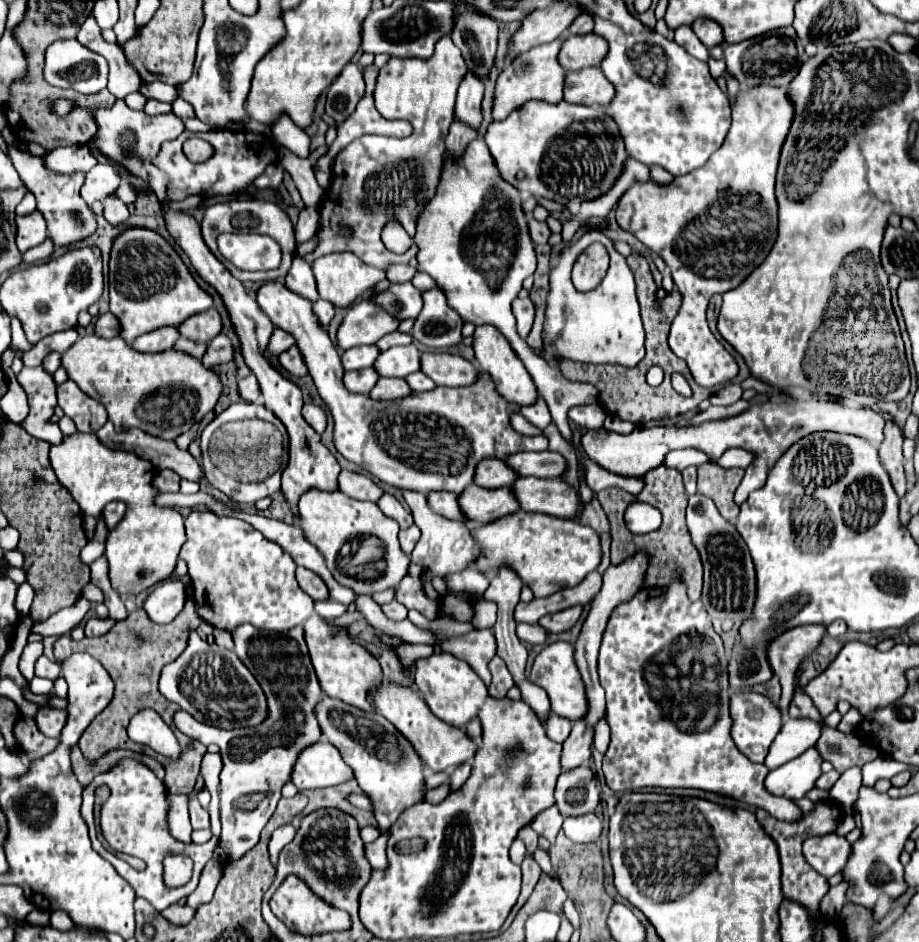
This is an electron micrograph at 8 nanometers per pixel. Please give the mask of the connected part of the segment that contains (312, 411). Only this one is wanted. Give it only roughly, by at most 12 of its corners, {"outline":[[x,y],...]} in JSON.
{"outline":[[309,403],[303,417],[319,435],[327,427],[323,407]]}

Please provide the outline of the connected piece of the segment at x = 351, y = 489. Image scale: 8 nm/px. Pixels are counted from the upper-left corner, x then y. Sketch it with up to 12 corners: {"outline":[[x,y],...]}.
{"outline":[[341,471],[339,489],[359,501],[385,493],[373,479]]}

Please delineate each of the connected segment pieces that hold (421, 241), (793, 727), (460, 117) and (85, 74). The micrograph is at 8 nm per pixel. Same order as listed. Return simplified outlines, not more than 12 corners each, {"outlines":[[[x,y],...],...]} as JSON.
{"outlines":[[[481,137],[445,161],[413,239],[465,323],[495,325],[573,443],[567,381],[517,333],[535,273],[519,189]],[[839,711],[787,719],[771,743],[765,765],[779,765],[813,747],[821,727],[837,727]],[[467,73],[457,93],[455,119],[479,129],[483,83]],[[77,39],[47,49],[45,79],[85,95],[107,87],[107,59]]]}

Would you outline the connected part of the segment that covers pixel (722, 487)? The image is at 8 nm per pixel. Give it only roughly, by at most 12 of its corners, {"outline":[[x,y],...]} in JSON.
{"outline":[[699,467],[699,493],[723,517],[737,519],[733,495],[743,469]]}

